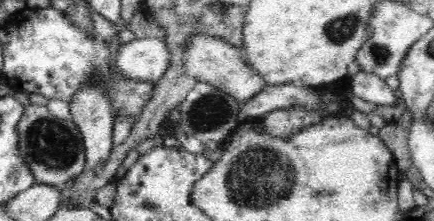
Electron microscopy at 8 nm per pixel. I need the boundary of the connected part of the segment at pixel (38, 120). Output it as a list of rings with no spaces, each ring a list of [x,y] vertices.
[[[23,93],[19,95],[26,105],[26,111],[24,117],[18,125],[18,132],[20,135],[20,147],[22,151],[22,157],[26,158],[26,165],[33,170],[36,183],[46,185],[60,185],[78,177],[85,164],[85,146],[83,141],[83,135],[76,126],[73,119],[60,119],[51,115],[47,107],[31,105],[28,101],[28,94]]]

